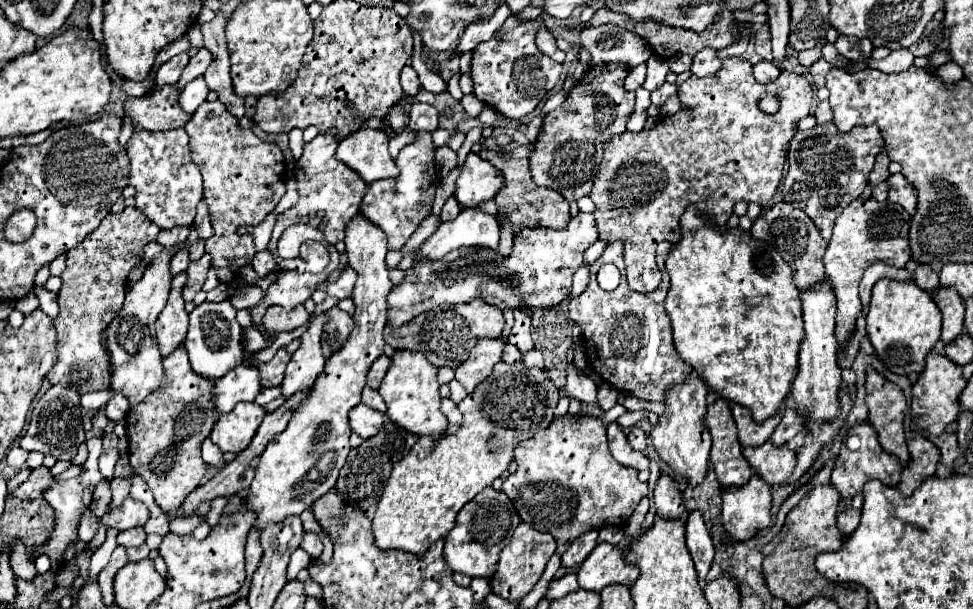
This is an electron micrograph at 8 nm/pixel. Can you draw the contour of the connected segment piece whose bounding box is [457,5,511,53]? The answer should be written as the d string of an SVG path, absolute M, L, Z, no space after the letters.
M499 5L491 17L479 19L479 21L467 25L463 37L461 37L459 43L457 43L457 51L459 51L459 53L473 51L481 41L489 41L489 39L497 33L497 29L501 29L501 25L505 23L505 19L507 19L509 15L511 15L511 13L509 13L509 7L507 7L507 5Z

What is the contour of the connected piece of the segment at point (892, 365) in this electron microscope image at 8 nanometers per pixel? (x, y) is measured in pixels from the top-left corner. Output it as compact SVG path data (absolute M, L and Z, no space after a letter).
M879 279L873 285L869 313L865 319L869 341L881 361L889 359L889 371L911 375L925 369L925 355L935 347L941 335L941 311L929 293L917 289L913 281Z

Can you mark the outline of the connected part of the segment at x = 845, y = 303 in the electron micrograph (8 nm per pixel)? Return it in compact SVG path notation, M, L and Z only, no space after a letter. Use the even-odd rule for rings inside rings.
M855 199L849 203L841 215L835 221L835 229L829 241L829 247L823 255L823 265L827 273L827 281L831 283L831 289L837 297L837 327L835 337L839 341L841 349L847 349L849 339L855 333L857 317L863 311L861 299L859 299L859 281L865 273L865 269L877 261L903 267L909 259L909 213L901 209L901 205L891 201L875 201L875 199Z

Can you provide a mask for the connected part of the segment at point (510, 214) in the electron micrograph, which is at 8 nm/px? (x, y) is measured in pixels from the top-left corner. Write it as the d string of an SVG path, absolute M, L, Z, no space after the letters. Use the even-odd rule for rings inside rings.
M529 143L529 145L519 145L517 149L513 151L505 151L503 155L497 155L493 151L487 151L483 149L479 155L483 155L485 159L489 159L493 165L497 167L503 167L503 175L505 175L505 187L501 189L501 193L497 193L495 197L495 203L499 207L499 213L497 213L497 219L501 221L503 217L507 217L511 229L513 229L513 235L519 235L519 231L523 227L551 227L551 229L565 229L565 225L571 221L571 215L569 215L569 203L567 199L553 191L553 189L547 189L547 187L537 187L531 179L531 171L529 171L529 155L533 155L533 149L535 145Z

